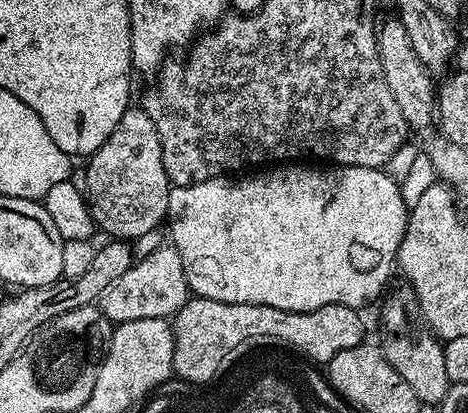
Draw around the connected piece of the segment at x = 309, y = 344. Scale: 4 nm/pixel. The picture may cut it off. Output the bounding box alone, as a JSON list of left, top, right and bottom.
[172,296,365,379]

